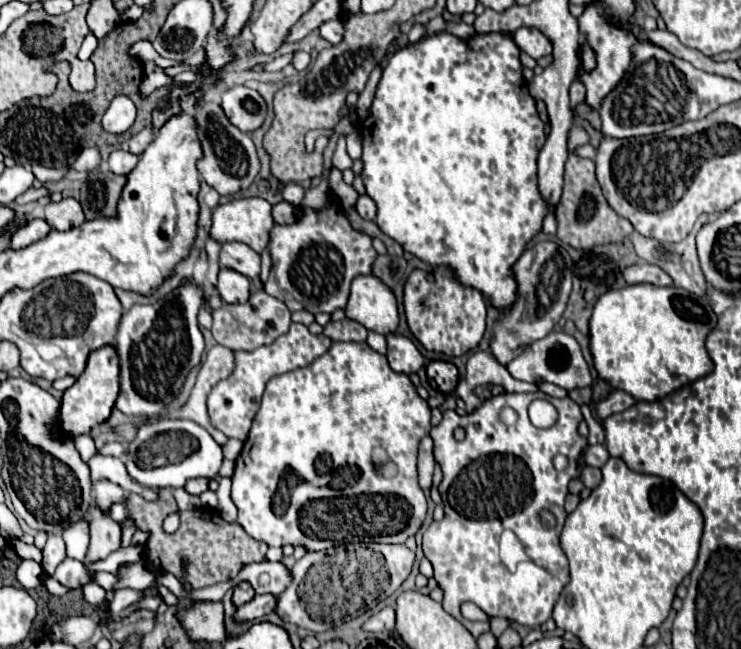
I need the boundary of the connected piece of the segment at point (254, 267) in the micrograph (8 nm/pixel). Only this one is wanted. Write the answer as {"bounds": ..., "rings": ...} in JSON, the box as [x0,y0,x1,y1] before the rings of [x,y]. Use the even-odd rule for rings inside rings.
{"bounds":[220,243,260,279],"rings":[[[222,243],[220,263],[250,279],[260,275],[260,255],[244,243]]]}

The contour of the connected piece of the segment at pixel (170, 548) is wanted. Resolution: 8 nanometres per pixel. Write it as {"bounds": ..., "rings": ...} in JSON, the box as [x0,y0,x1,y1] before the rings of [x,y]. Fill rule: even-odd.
{"bounds":[126,489,268,589],"rings":[[[160,489],[158,495],[160,499],[156,503],[144,501],[136,493],[130,493],[126,499],[126,519],[132,519],[136,529],[150,535],[146,541],[146,561],[154,571],[168,571],[182,585],[190,583],[192,589],[204,589],[234,579],[248,563],[264,561],[268,547],[262,541],[248,537],[240,525],[228,523],[222,517],[220,523],[214,523],[204,515],[202,509],[180,511],[172,497],[172,489]],[[172,513],[180,515],[180,527],[174,533],[166,533],[162,525]]]}

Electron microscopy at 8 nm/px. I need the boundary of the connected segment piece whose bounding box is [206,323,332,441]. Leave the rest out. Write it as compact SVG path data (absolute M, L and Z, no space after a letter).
M292 323L290 331L282 337L278 337L272 345L264 345L254 351L238 351L234 373L226 381L220 381L216 387L212 387L212 391L208 395L206 403L208 403L208 413L210 413L212 425L216 429L220 429L224 435L244 441L248 437L250 423L260 407L260 399L262 399L264 385L268 383L268 379L272 379L274 375L282 375L282 373L294 371L298 367L310 365L314 359L324 355L330 349L330 345L332 345L332 341L326 335L312 335L308 331L308 327L304 327L300 323Z

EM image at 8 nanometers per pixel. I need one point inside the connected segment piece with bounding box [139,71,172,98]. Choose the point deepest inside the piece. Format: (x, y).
(152, 81)

